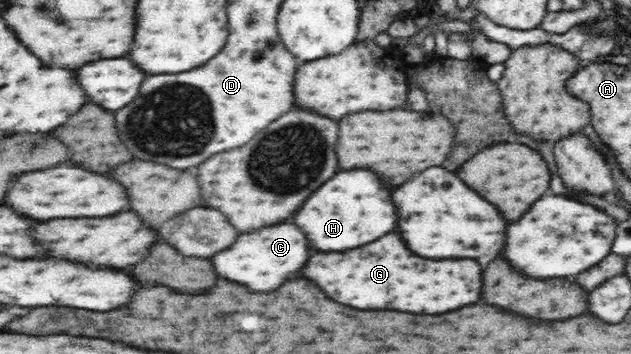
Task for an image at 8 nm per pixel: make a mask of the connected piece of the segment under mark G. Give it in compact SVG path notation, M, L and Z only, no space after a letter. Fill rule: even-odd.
M388 234L374 244L354 248L352 252L338 254L318 254L312 258L308 268L308 276L316 278L320 288L340 304L354 306L358 310L398 310L398 312L422 312L422 314L438 314L438 312L454 312L464 308L466 304L480 302L478 288L482 288L482 268L474 260L428 260L422 256L414 256L398 236Z

